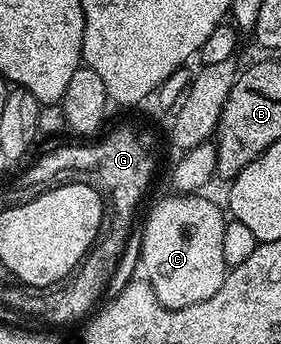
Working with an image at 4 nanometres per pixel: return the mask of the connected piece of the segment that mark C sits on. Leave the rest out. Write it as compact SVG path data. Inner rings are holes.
M204 193L169 194L153 205L144 223L140 263L158 301L162 301L166 309L186 309L198 305L198 301L210 301L210 297L222 289L222 281L226 281L230 270L222 247L226 215L222 207L220 212L219 205Z

